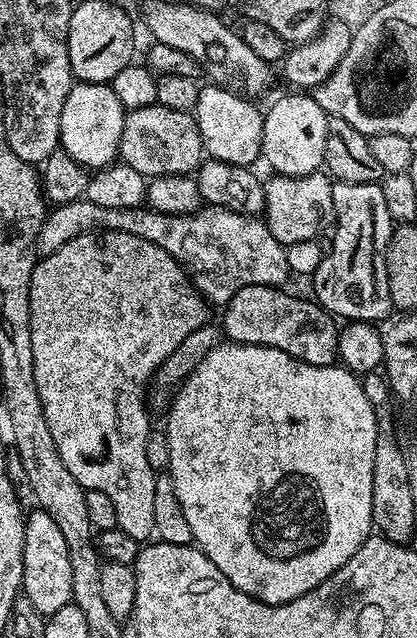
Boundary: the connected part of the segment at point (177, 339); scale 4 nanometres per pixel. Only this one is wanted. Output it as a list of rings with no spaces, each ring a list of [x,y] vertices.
[[[102,231],[97,233],[86,233],[77,239],[73,239],[69,243],[65,243],[65,247],[61,247],[57,251],[47,253],[43,258],[36,260],[35,270],[31,276],[31,290],[29,291],[29,315],[31,316],[31,338],[33,339],[33,376],[37,379],[37,395],[41,395],[41,407],[45,407],[45,423],[49,423],[49,432],[53,434],[53,443],[57,443],[57,455],[61,455],[61,463],[65,463],[65,467],[69,467],[69,475],[73,475],[73,479],[77,479],[77,483],[83,489],[92,489],[93,491],[101,491],[105,495],[109,495],[109,499],[113,499],[113,507],[117,510],[117,527],[121,531],[125,531],[125,535],[129,535],[129,539],[138,541],[140,543],[147,543],[155,537],[155,524],[153,523],[153,491],[155,490],[155,478],[157,476],[156,470],[149,467],[149,458],[145,456],[145,443],[149,439],[149,435],[153,432],[153,425],[151,425],[151,417],[147,414],[149,412],[149,386],[152,384],[152,378],[155,373],[165,363],[165,359],[177,350],[182,342],[193,331],[197,331],[202,325],[208,324],[209,317],[207,317],[207,309],[209,310],[208,302],[200,297],[199,292],[191,286],[191,281],[187,277],[187,272],[181,268],[178,263],[169,255],[169,251],[165,251],[161,247],[157,247],[157,243],[149,243],[149,239],[141,239],[134,237],[128,233],[104,233]]]

